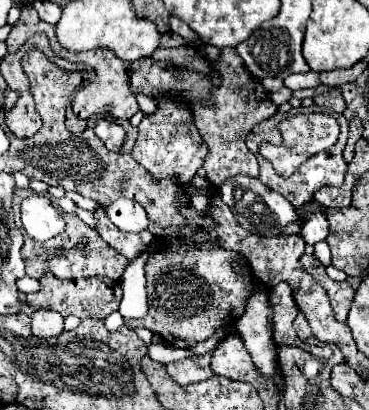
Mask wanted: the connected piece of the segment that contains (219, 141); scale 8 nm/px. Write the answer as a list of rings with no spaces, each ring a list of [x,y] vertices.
[[[223,48],[219,60],[211,62],[211,70],[219,74],[219,86],[213,84],[211,74],[177,68],[171,62],[153,60],[151,56],[135,60],[127,66],[133,94],[145,94],[155,100],[159,98],[159,94],[167,98],[177,98],[191,110],[191,120],[209,146],[209,156],[205,158],[203,168],[207,170],[207,180],[213,186],[221,186],[223,180],[235,174],[255,178],[259,174],[257,156],[245,146],[245,136],[253,130],[253,126],[269,120],[277,112],[277,104],[271,100],[271,94],[263,88],[263,84],[257,78],[249,76],[245,62],[241,60],[241,56],[237,56],[235,48]]]

